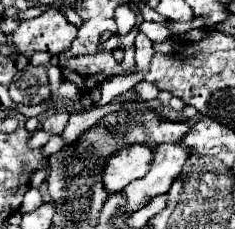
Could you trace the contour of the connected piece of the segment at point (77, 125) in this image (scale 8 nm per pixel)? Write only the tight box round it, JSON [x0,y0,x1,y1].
[62,101,124,149]

